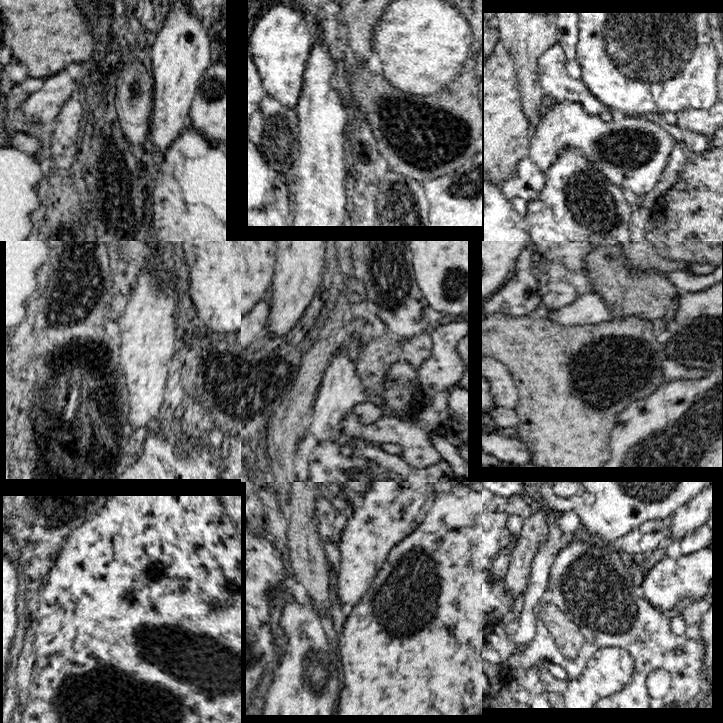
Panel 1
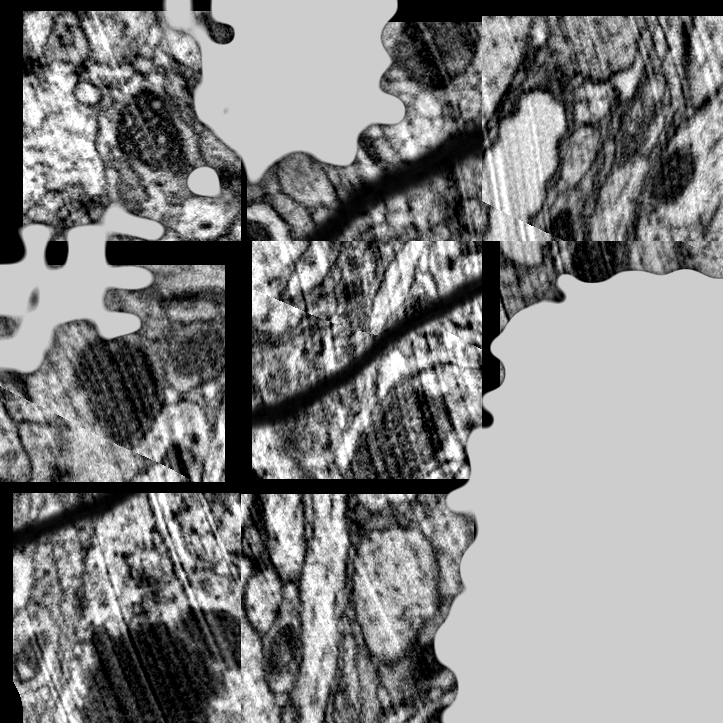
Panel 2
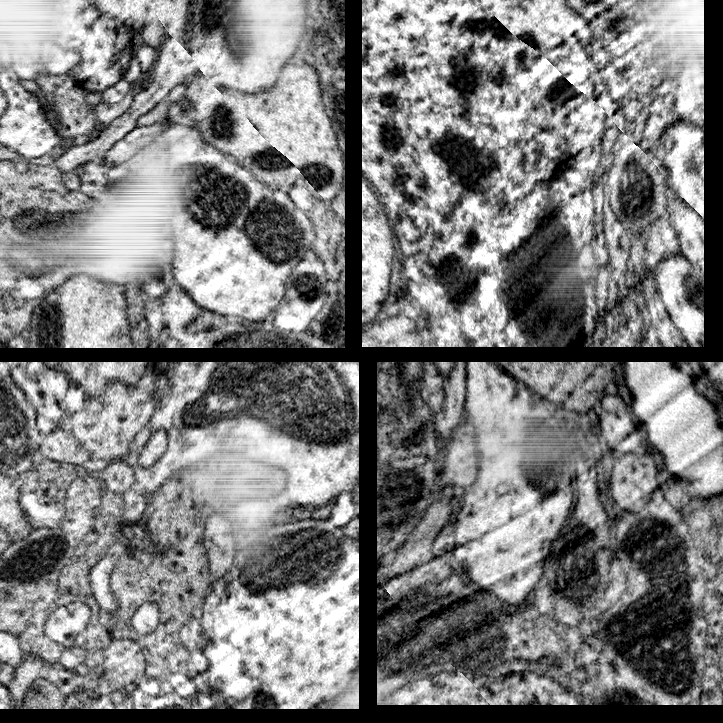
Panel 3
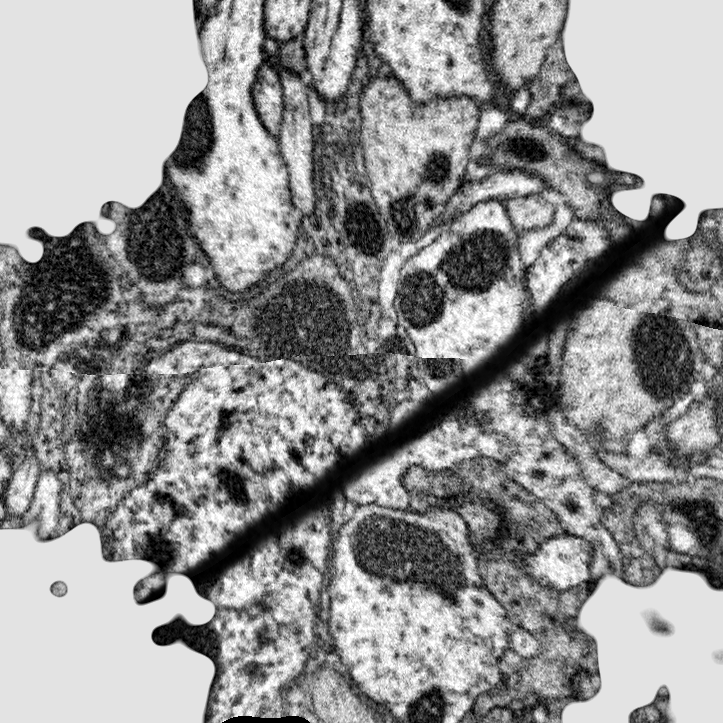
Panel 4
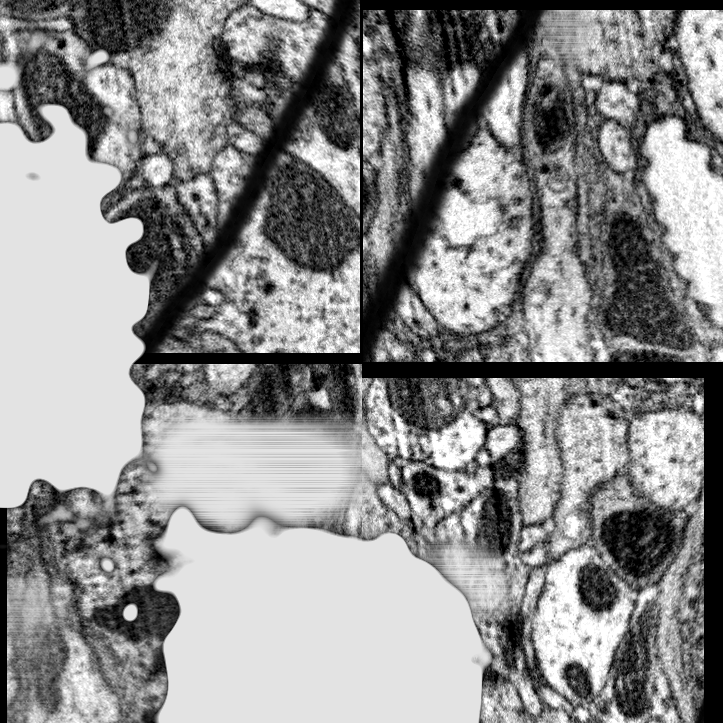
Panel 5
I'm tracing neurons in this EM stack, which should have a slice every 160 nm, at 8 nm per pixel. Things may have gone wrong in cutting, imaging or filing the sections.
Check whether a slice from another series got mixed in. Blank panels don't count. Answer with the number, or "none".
none

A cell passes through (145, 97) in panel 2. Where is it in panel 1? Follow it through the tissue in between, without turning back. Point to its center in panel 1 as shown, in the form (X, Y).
(588, 584)

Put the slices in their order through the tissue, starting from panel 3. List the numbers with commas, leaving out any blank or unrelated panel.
3, 4, 2, 5, 1

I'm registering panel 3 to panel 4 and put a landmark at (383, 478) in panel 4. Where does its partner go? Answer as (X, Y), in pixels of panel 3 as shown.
(309, 490)

